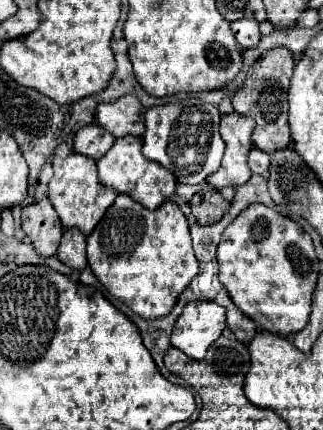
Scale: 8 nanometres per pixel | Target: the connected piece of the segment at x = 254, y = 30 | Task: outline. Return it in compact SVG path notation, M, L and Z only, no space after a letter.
M239 19L239 21L231 23L231 29L233 29L233 35L235 35L241 51L253 49L261 41L261 33L259 33L259 23L257 21Z

